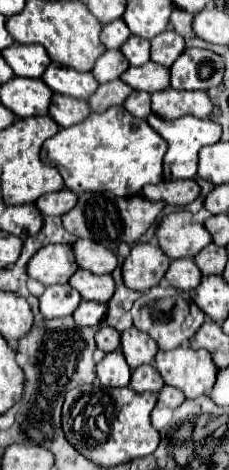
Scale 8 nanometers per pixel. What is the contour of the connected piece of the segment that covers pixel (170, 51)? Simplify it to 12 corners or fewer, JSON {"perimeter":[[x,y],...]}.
{"perimeter":[[165,31],[151,39],[151,61],[171,67],[183,37]]}

